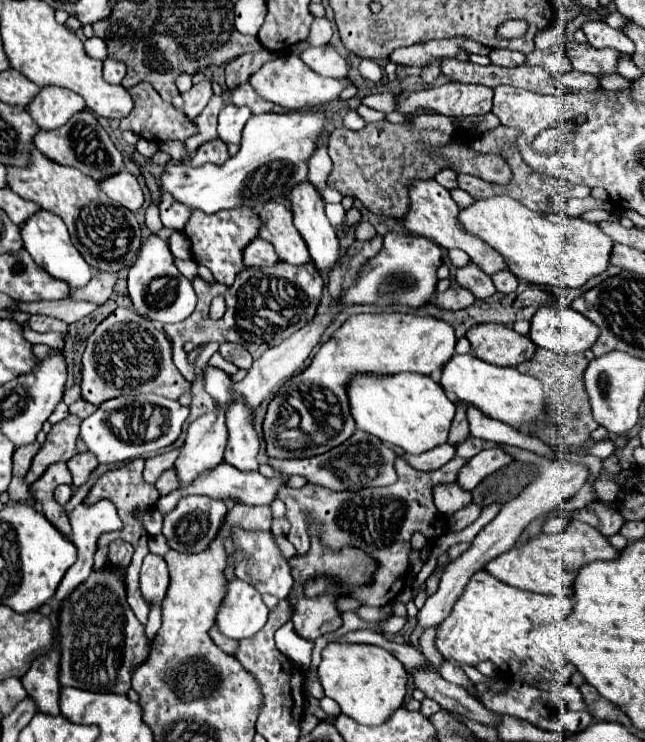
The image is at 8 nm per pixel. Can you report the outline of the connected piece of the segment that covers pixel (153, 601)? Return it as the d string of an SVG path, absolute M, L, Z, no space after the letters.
M149 553L143 559L143 569L141 569L141 593L151 605L149 623L145 627L149 643L155 639L155 633L161 627L161 601L165 599L167 587L169 587L167 563L163 561L163 557Z

